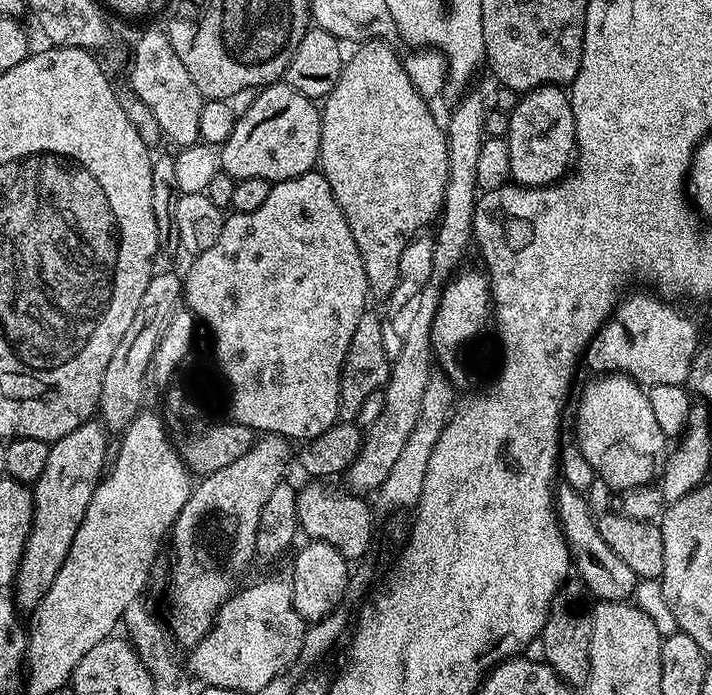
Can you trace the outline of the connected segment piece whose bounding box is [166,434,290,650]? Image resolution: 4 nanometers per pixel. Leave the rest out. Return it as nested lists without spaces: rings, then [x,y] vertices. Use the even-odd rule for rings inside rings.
[[[264,434],[255,444],[242,454],[242,458],[230,462],[230,466],[222,466],[222,470],[214,470],[203,477],[204,480],[195,485],[175,524],[170,529],[170,548],[172,544],[172,613],[166,617],[166,624],[171,629],[175,643],[181,649],[192,650],[196,644],[212,628],[220,607],[230,599],[241,587],[239,576],[248,568],[248,563],[256,556],[256,535],[258,534],[258,518],[262,514],[262,506],[266,506],[266,498],[285,479],[284,471],[288,468],[289,441],[283,436]]]

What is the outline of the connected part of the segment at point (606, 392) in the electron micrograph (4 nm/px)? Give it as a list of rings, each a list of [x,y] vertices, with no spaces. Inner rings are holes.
[[[619,374],[592,378],[585,386],[576,408],[574,444],[596,469],[597,477],[620,494],[651,485],[664,471],[670,455],[670,438],[654,418],[647,391],[631,376]]]

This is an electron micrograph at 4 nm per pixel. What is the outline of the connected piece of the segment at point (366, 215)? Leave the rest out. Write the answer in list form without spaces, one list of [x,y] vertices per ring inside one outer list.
[[[371,39],[361,43],[355,50],[357,52],[352,57],[349,55],[345,59],[344,69],[340,72],[340,77],[334,86],[334,90],[330,90],[330,94],[324,97],[322,101],[320,114],[322,134],[320,135],[318,168],[319,171],[324,173],[326,182],[330,182],[330,190],[350,226],[350,234],[354,234],[354,242],[358,242],[358,254],[362,254],[362,266],[366,270],[366,278],[368,279],[371,295],[373,297],[381,296],[381,298],[387,298],[394,290],[396,279],[399,276],[399,259],[402,257],[403,248],[417,235],[423,233],[428,228],[428,223],[431,225],[439,217],[440,210],[444,206],[446,182],[448,181],[448,137],[441,121],[439,124],[436,121],[435,114],[428,109],[428,106],[430,106],[429,101],[420,95],[414,83],[411,82],[410,75],[407,74],[404,68],[401,53],[396,53],[397,49],[393,45],[381,39]]]

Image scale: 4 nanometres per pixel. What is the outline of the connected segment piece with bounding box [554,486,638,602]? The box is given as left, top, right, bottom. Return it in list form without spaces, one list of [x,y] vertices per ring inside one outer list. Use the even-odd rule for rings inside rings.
[[[560,486],[555,489],[554,499],[556,501],[556,521],[560,523],[560,529],[564,535],[564,541],[568,544],[568,555],[571,567],[580,577],[579,583],[585,589],[588,588],[597,597],[597,601],[623,600],[627,601],[635,593],[638,577],[610,546],[606,546],[606,538],[596,525],[597,517],[592,508],[588,505],[588,497],[583,492],[574,490],[567,486]]]

